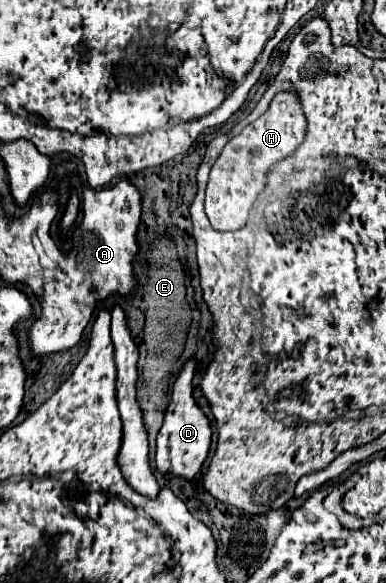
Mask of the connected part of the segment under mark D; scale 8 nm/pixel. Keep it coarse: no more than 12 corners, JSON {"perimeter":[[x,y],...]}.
{"perimeter":[[194,360],[174,382],[156,468],[194,480],[212,428],[192,396]]}

